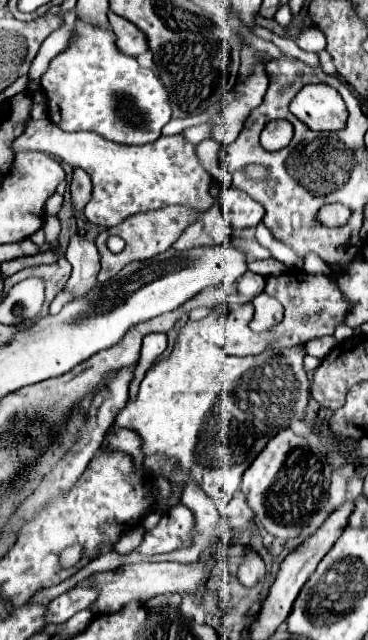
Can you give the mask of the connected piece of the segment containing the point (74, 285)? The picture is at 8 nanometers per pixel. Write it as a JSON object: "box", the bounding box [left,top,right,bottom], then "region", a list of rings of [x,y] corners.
{"box":[65,230,101,299],"region":[[[76,230],[65,258],[72,265],[71,279],[67,281],[65,289],[73,295],[73,299],[81,299],[97,283],[97,275],[101,269],[98,249],[95,244],[89,244]]]}

